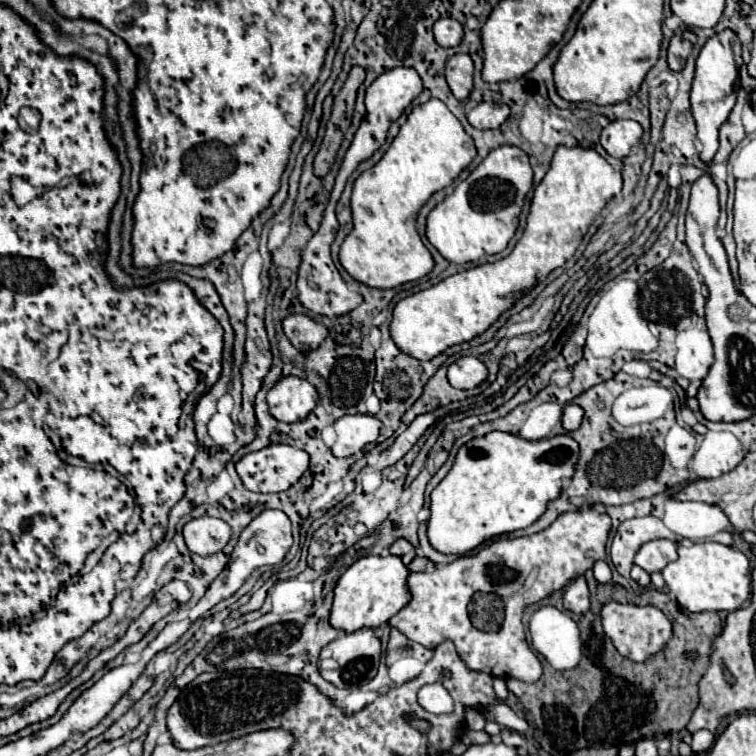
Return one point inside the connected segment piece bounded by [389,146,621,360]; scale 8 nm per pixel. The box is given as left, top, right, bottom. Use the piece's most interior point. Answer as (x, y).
(579, 183)

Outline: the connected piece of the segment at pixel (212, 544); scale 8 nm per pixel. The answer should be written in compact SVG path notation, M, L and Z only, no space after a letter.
M201 516L185 524L183 538L191 552L199 556L211 556L225 548L231 538L231 528L219 518Z

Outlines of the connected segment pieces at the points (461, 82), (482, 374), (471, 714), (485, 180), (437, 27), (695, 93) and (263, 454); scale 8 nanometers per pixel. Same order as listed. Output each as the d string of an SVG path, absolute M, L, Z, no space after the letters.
M455 54L447 60L445 78L455 98L465 100L473 90L473 60L469 54Z
M463 356L449 366L447 378L453 388L471 390L487 378L487 368L477 356Z
M470 708L465 715L465 723L468 730L481 731L484 730L486 719L482 712Z
M499 146L427 216L427 240L439 254L453 262L465 264L479 260L485 254L503 252L517 230L517 216L521 214L527 192L533 186L533 170L527 152L517 146Z
M439 18L433 24L433 34L435 34L435 42L439 46L453 48L463 38L463 26L457 20L453 20L453 18Z
M723 30L715 36L711 36L699 56L697 56L697 66L695 66L695 80L693 80L693 88L691 88L691 112L697 124L697 138L701 142L701 162L703 164L711 164L713 156L719 148L719 128L721 124L729 118L733 106L735 106L735 98L731 96L735 90L735 82L739 76L739 66L743 64L741 60L741 42L737 38L735 32L731 30Z
M271 444L259 452L251 452L247 456L243 456L237 464L237 474L243 480L243 486L251 492L283 492L289 486L293 486L301 474L309 468L309 454L287 446L287 444Z

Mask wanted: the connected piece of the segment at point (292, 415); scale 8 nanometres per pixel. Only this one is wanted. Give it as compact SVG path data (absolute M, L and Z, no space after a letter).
M285 376L269 392L269 414L281 422L299 422L317 406L317 390L303 378Z

